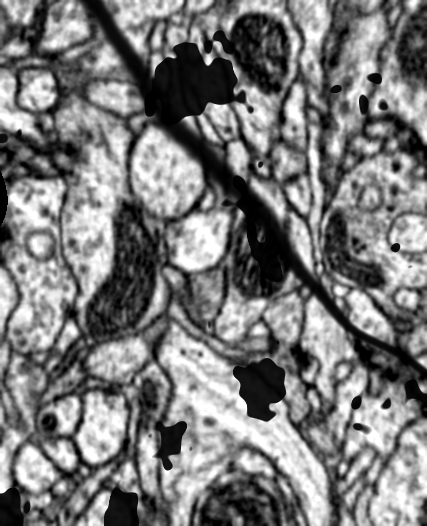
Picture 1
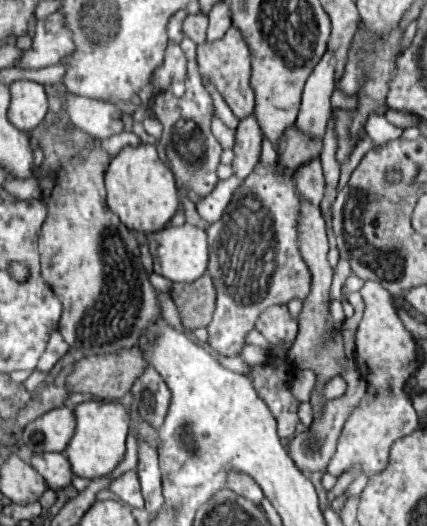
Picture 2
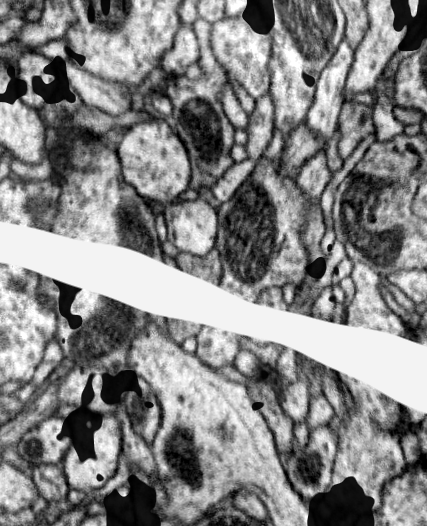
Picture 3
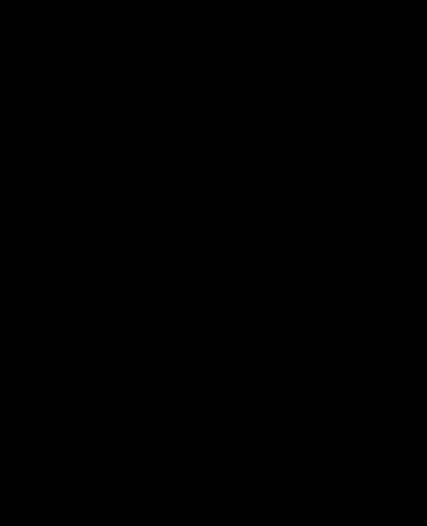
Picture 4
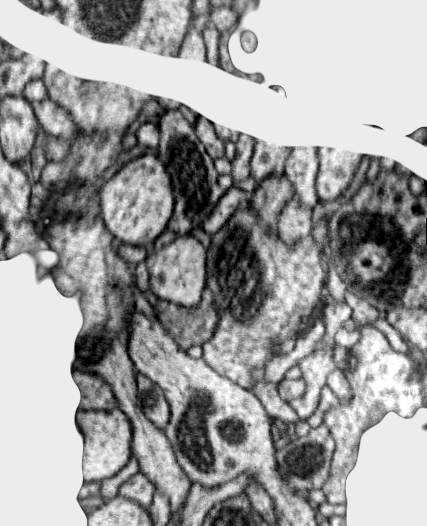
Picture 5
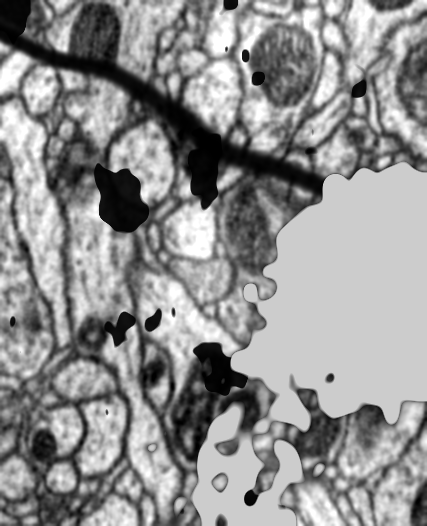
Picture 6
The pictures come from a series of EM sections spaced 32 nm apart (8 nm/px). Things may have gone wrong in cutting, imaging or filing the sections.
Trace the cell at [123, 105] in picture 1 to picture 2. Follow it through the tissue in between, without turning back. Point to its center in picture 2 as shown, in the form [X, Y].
[101, 120]

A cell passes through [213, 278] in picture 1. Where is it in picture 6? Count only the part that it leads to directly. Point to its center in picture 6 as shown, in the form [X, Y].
[206, 283]

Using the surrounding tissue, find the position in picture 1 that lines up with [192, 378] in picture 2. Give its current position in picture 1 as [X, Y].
[193, 370]

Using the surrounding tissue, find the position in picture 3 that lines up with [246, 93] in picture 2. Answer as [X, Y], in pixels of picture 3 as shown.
[263, 73]

